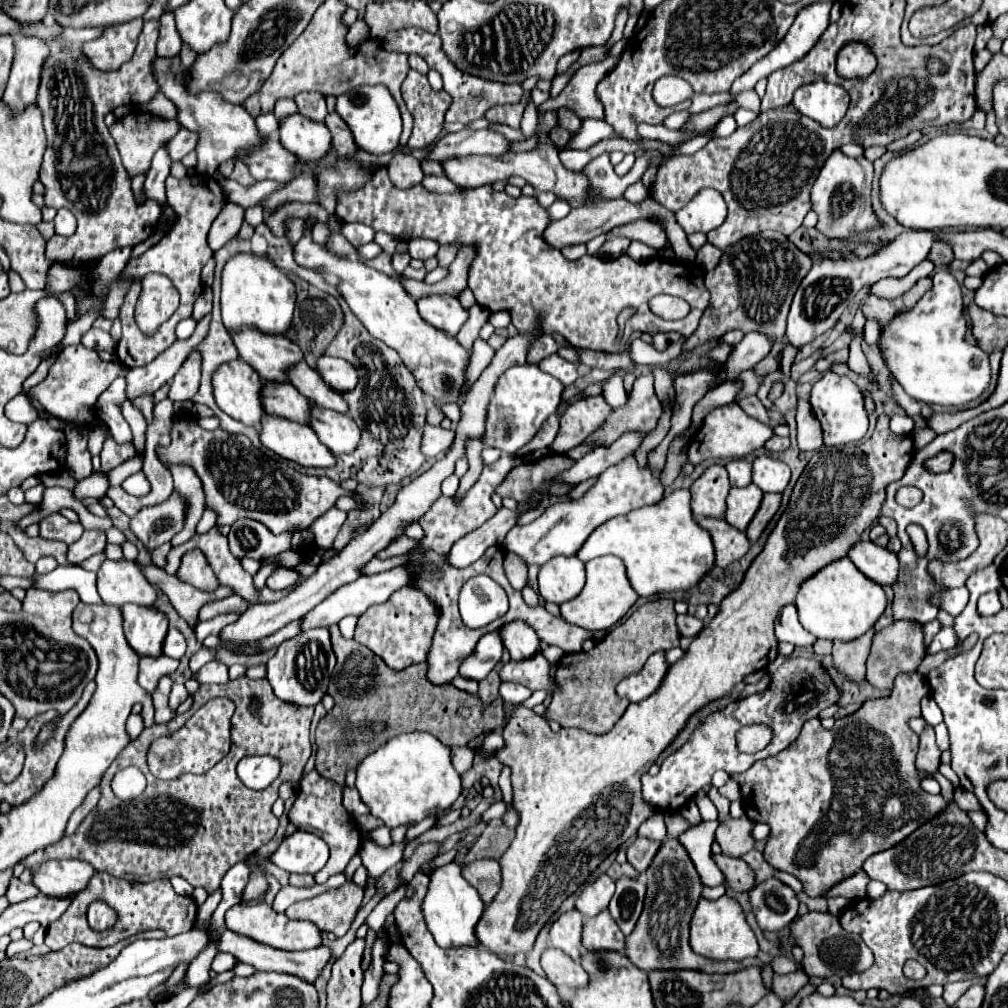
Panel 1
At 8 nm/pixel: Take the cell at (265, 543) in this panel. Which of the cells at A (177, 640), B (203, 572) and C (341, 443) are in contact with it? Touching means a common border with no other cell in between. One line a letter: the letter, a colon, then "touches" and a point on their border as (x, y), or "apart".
A: apart
B: apart
C: apart

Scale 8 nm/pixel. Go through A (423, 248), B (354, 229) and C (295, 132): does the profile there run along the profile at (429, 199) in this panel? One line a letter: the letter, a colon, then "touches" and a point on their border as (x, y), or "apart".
A: touches (425, 238)
B: touches (361, 223)
C: apart

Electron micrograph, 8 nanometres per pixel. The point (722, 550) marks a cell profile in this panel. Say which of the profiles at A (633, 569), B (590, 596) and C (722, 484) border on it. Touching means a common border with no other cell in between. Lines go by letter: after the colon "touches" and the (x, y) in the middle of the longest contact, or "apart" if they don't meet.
A: touches (711, 539)
B: apart
C: touches (710, 517)

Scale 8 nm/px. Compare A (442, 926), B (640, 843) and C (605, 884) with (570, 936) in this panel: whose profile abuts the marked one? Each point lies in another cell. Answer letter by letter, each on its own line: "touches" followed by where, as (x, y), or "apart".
A: apart
B: apart
C: touches (580, 912)

